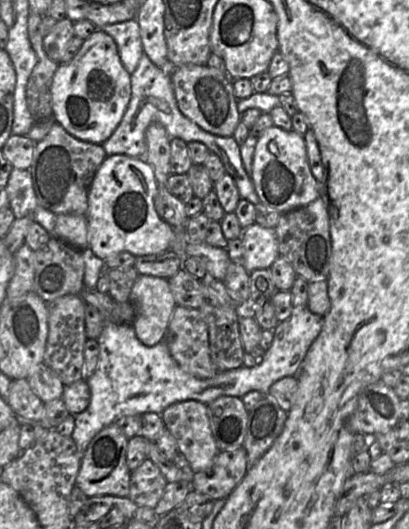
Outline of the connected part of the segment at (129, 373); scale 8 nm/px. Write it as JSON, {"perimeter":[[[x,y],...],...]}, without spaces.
{"perimeter":[[[307,306],[294,307],[291,315],[279,322],[273,329],[273,340],[268,350],[265,351],[263,360],[254,367],[241,366],[236,369],[218,372],[215,376],[206,379],[196,378],[183,371],[172,358],[165,340],[152,347],[147,347],[137,338],[132,324],[108,324],[97,339],[99,345],[98,363],[94,373],[88,377],[87,384],[90,388],[91,400],[83,412],[75,415],[75,427],[71,435],[78,452],[83,455],[96,434],[105,427],[116,423],[125,416],[143,415],[145,413],[162,414],[170,405],[195,400],[210,404],[220,396],[236,396],[242,398],[250,391],[259,391],[268,394],[272,384],[286,376],[296,376],[308,350],[319,335],[323,317],[314,314]]]}

